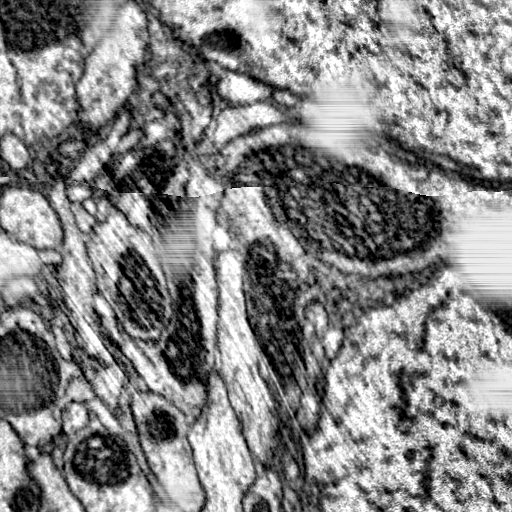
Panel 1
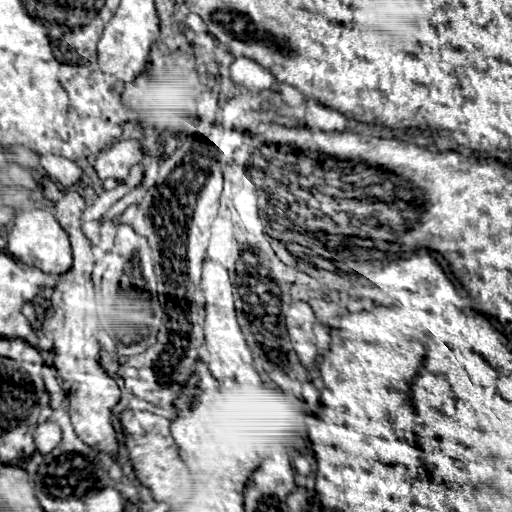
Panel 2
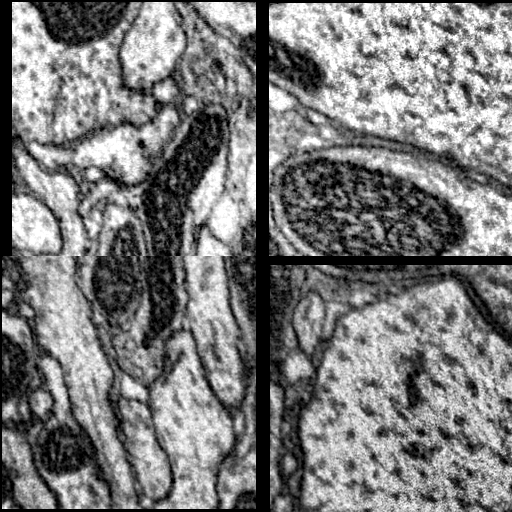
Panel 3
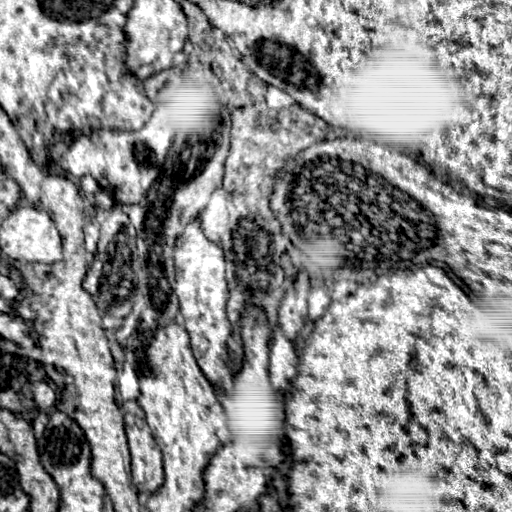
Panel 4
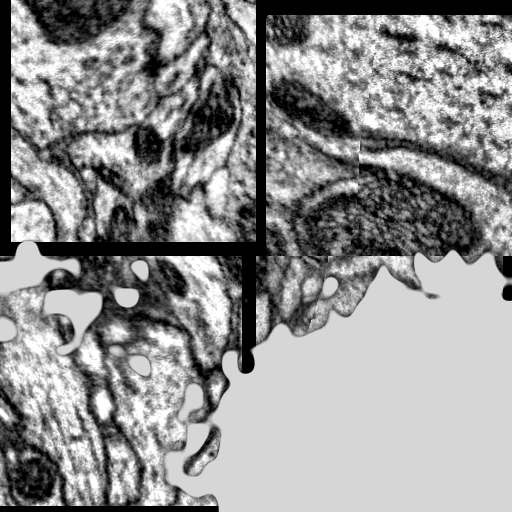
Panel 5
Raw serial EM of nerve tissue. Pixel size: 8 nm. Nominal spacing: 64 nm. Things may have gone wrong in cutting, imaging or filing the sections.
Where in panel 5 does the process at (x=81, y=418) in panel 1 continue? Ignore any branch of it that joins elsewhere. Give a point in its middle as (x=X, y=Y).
(x=0, y=407)

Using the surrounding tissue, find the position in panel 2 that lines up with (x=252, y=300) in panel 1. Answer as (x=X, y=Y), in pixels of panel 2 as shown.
(x=240, y=314)

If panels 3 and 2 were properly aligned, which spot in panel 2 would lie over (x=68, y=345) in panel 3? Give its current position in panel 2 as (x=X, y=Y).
(x=79, y=371)

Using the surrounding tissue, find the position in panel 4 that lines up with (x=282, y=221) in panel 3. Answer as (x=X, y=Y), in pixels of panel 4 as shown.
(x=276, y=220)

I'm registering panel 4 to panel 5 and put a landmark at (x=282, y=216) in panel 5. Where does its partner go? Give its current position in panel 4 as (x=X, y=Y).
(x=277, y=189)

